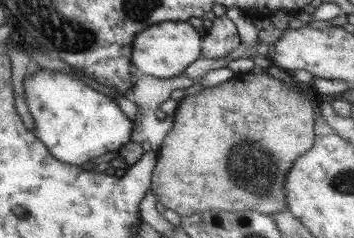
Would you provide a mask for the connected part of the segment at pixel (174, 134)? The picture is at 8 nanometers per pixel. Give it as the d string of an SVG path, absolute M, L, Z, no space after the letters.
M249 71L244 74L236 74L236 76L217 86L207 86L204 90L194 96L181 97L174 113L175 121L173 127L161 144L160 150L157 152L155 169L151 180L151 188L159 202L164 205L164 208L171 208L180 216L191 216L195 213L206 212L208 210L218 210L224 212L238 212L240 210L254 210L255 212L273 215L279 212L284 212L287 208L287 201L285 201L285 178L289 175L289 170L293 167L300 156L305 155L311 151L316 143L315 133L315 108L313 104L303 98L305 94L305 86L301 90L302 94L291 90L283 80L273 78L273 75L267 74L263 71Z

